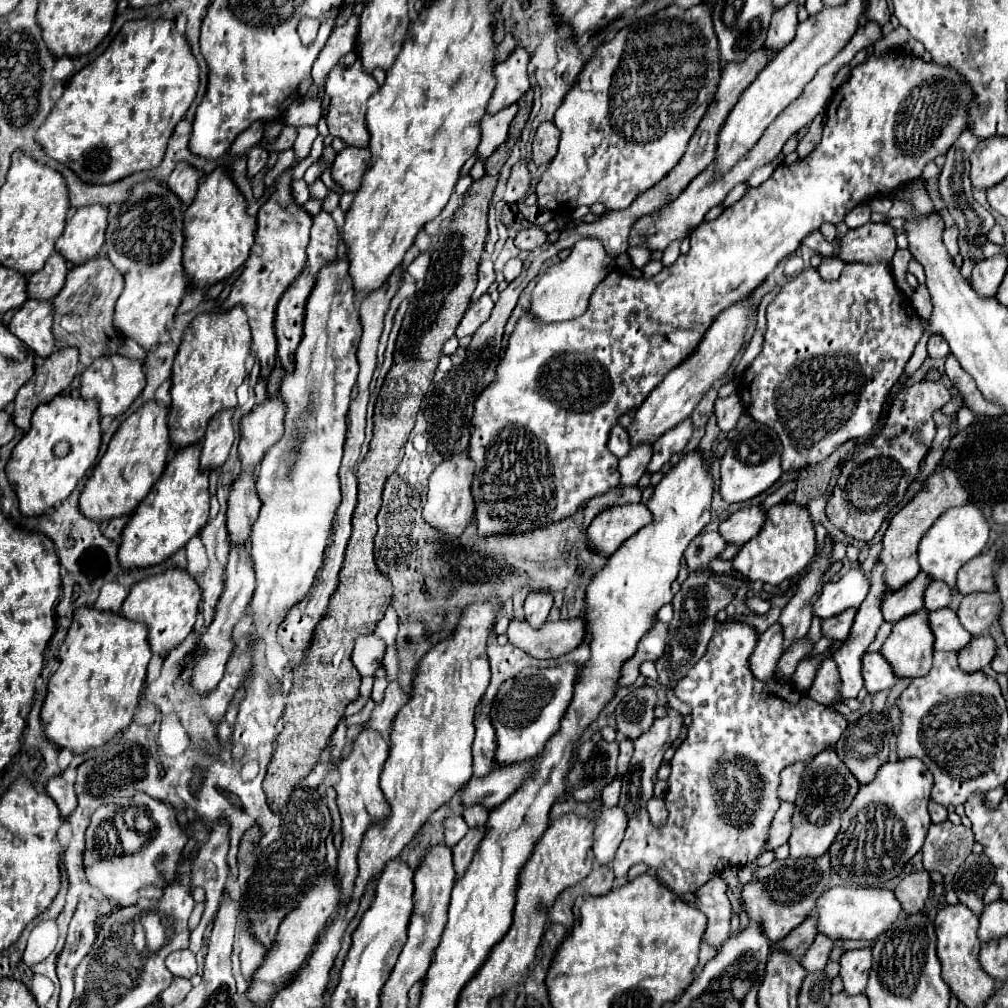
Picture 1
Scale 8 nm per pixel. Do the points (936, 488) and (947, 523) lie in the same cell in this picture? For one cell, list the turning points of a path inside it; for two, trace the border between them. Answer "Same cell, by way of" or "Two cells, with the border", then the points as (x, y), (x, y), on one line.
Two cells, with the border (920, 572), (917, 553), (921, 539), (931, 528), (931, 525), (945, 511), (953, 507), (962, 507), (968, 502)

